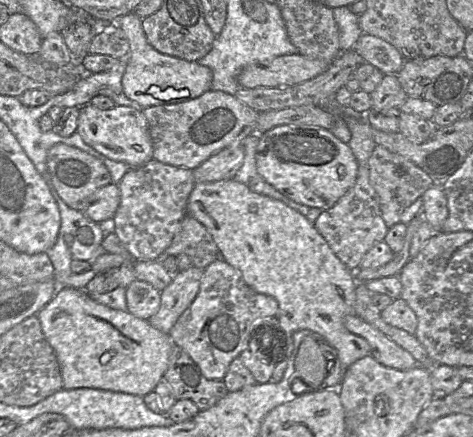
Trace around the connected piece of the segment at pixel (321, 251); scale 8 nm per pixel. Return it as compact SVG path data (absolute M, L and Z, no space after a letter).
M234 179L209 183L196 183L188 199L187 215L195 218L206 227L218 247L220 255L219 258L223 259L235 268L250 288L258 293L271 296L277 301L278 315L275 321L285 333L286 344L290 344L289 355L293 350L293 334L294 332L302 329L307 329L321 335L329 343L329 345L336 350L337 357L344 369L348 368L358 359L370 355L371 350L369 343L361 336L351 333L343 324L344 318L347 315L353 314L357 280L352 272L334 254L326 240L315 228L314 223L311 223L304 215L279 200L251 191L245 184Z

